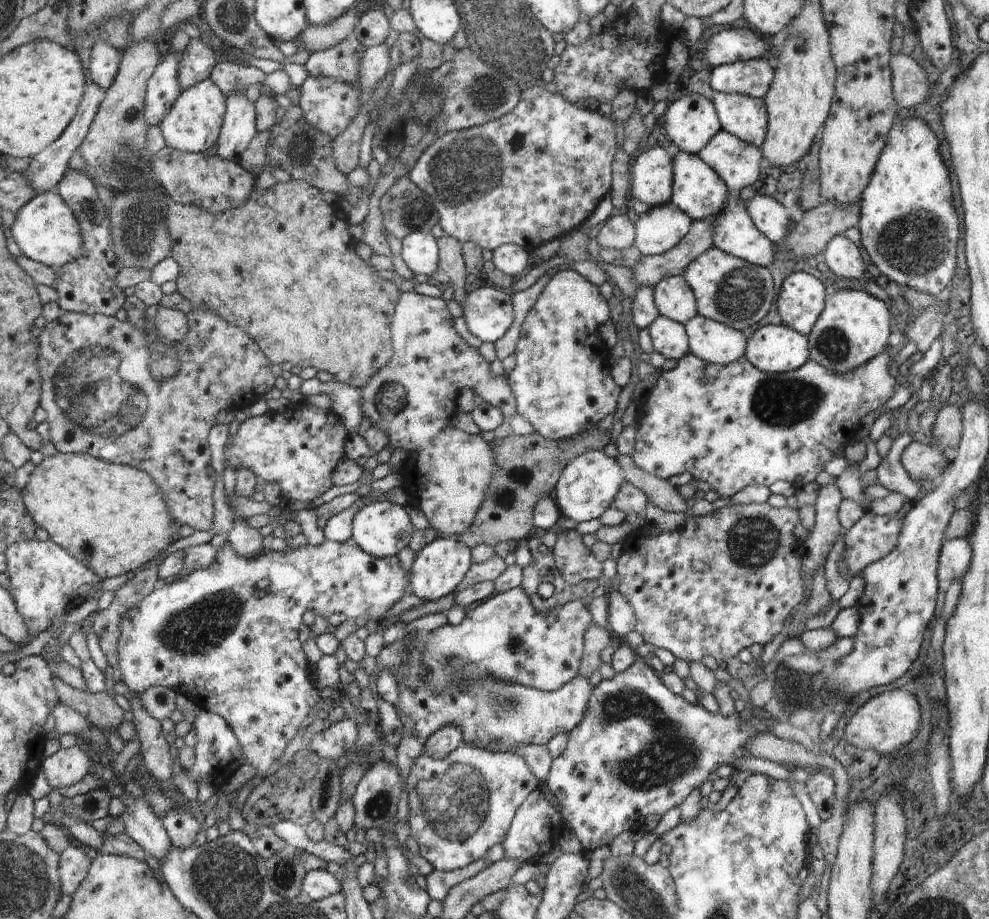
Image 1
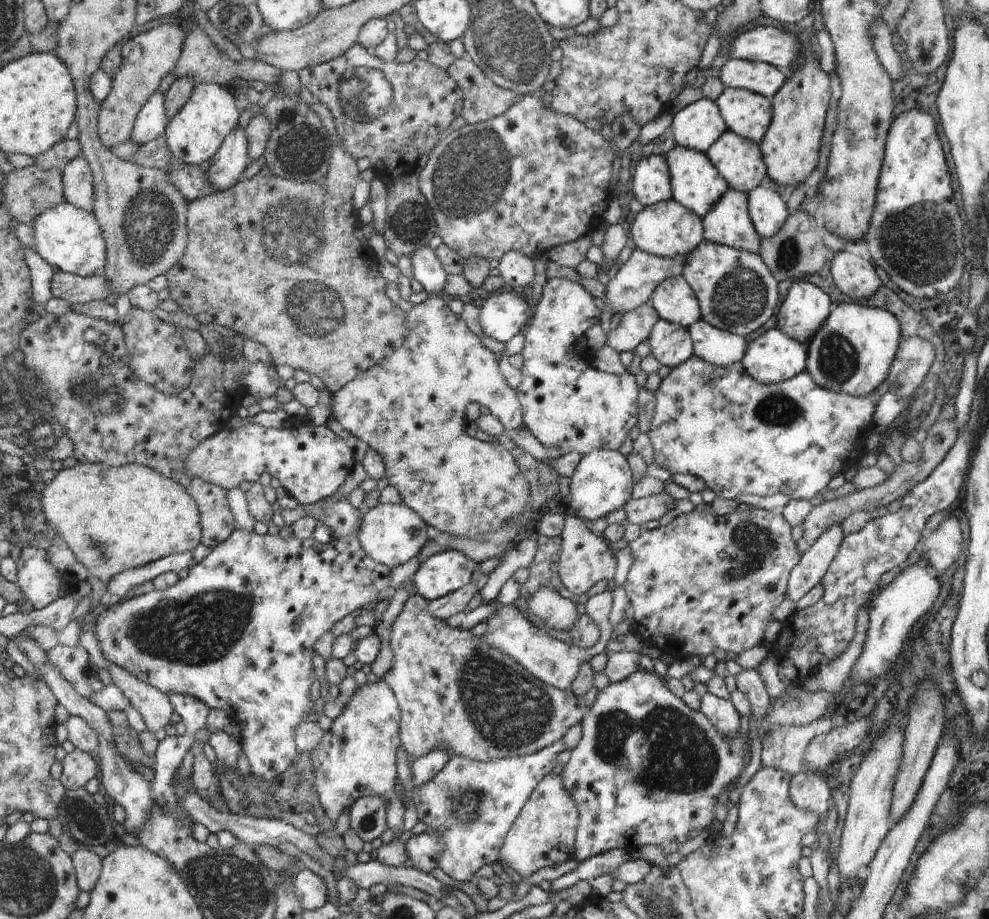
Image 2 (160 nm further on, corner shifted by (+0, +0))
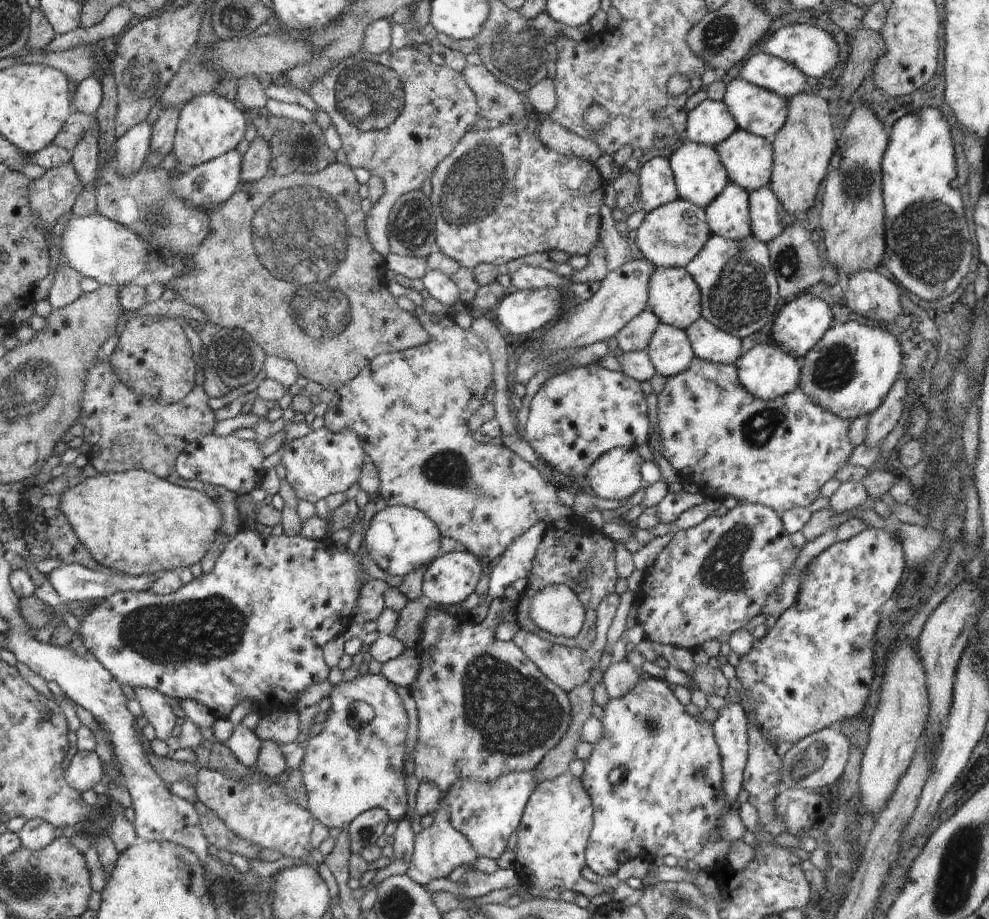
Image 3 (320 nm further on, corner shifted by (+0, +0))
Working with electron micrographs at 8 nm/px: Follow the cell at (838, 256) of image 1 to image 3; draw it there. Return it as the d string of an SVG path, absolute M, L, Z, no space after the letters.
M857 272L848 284L846 302L856 314L879 323L896 323L903 313L900 289L884 272Z

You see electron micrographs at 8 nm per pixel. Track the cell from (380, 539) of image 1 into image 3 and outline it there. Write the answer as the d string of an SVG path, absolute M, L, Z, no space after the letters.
M404 505L386 507L367 519L364 545L368 554L384 572L392 576L406 576L429 564L441 554L441 532L423 512Z

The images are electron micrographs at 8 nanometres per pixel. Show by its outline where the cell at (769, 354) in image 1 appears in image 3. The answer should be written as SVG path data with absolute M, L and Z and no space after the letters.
M772 342L756 345L747 352L741 353L736 366L742 386L758 400L773 401L798 388L801 361Z

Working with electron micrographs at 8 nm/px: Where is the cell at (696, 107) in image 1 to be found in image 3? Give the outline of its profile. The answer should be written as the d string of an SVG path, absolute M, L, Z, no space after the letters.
M706 99L688 112L686 121L687 140L711 147L724 142L738 125L722 101Z

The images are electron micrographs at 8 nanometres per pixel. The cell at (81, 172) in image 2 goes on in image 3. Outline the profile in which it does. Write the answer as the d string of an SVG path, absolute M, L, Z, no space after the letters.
M88 131L71 151L71 162L74 165L75 171L78 173L80 180L83 182L83 188L86 185L91 185L96 179L97 166L99 163L99 138L94 131Z

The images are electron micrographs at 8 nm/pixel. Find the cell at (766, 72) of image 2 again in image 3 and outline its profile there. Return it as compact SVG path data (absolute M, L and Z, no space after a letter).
M764 51L746 58L738 77L787 99L806 88L806 75L799 68Z

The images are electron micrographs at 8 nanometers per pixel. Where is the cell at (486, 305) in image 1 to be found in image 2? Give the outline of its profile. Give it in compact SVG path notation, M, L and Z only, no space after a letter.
M515 290L489 295L478 308L486 336L504 343L514 338L531 321L534 308L529 302L526 293Z

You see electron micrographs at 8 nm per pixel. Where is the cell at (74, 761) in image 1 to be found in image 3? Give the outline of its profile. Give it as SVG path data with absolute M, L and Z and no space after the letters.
M78 751L65 770L65 781L80 793L92 790L98 782L106 782L106 772L96 751Z

